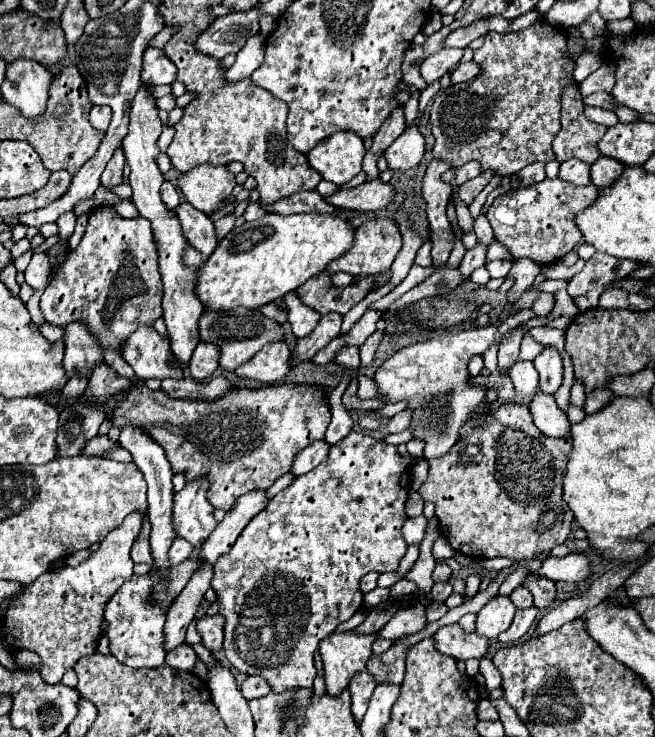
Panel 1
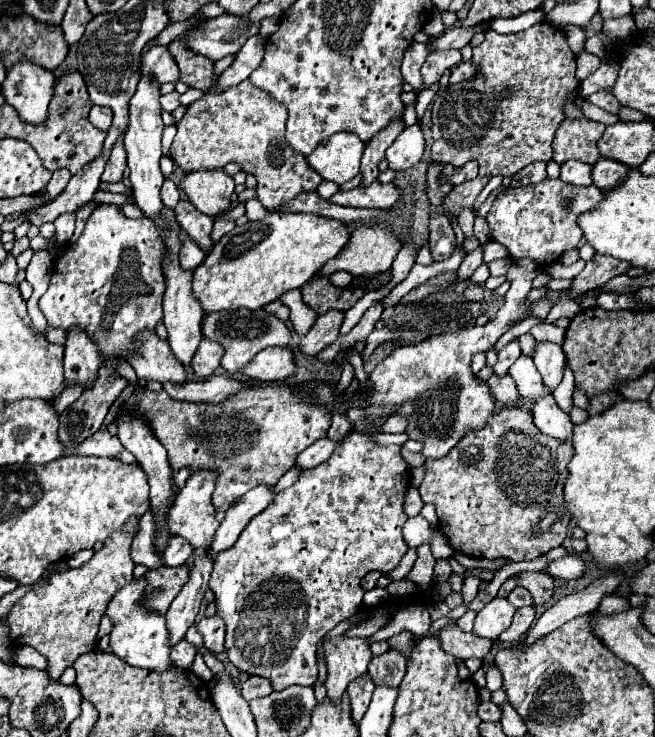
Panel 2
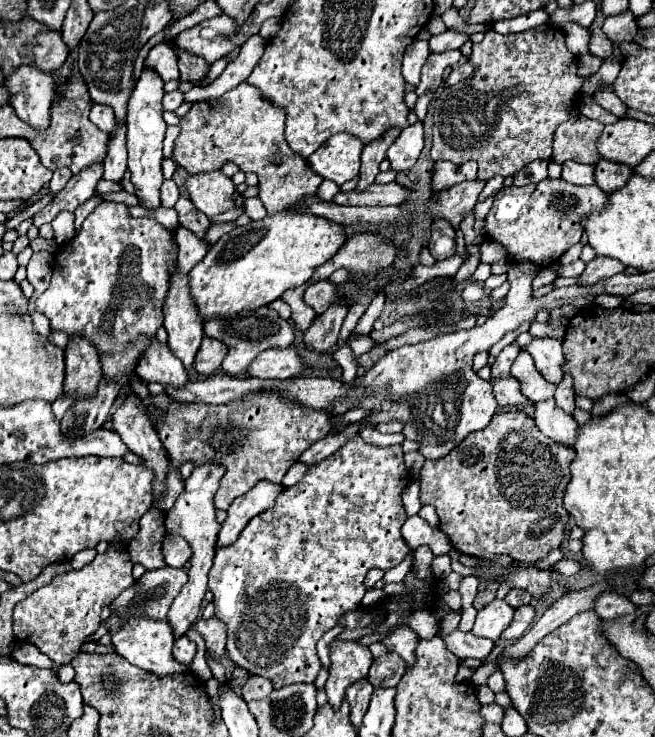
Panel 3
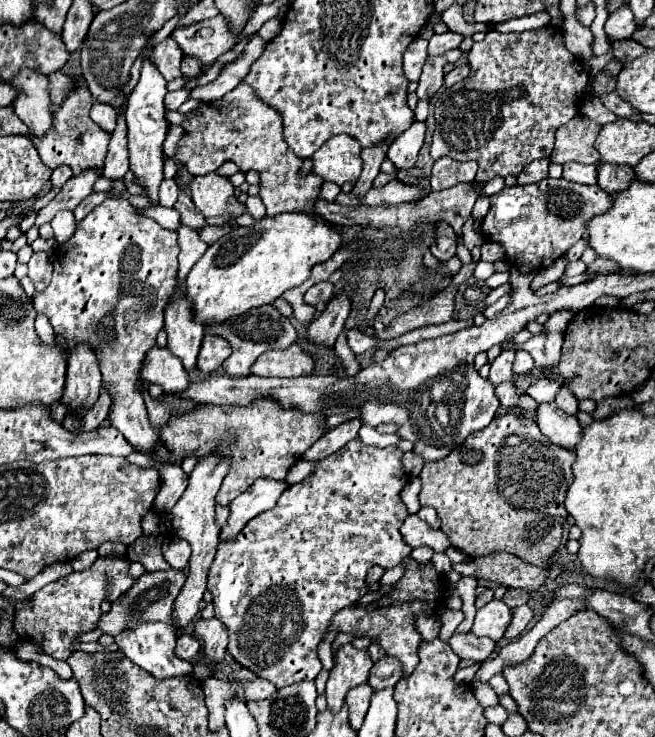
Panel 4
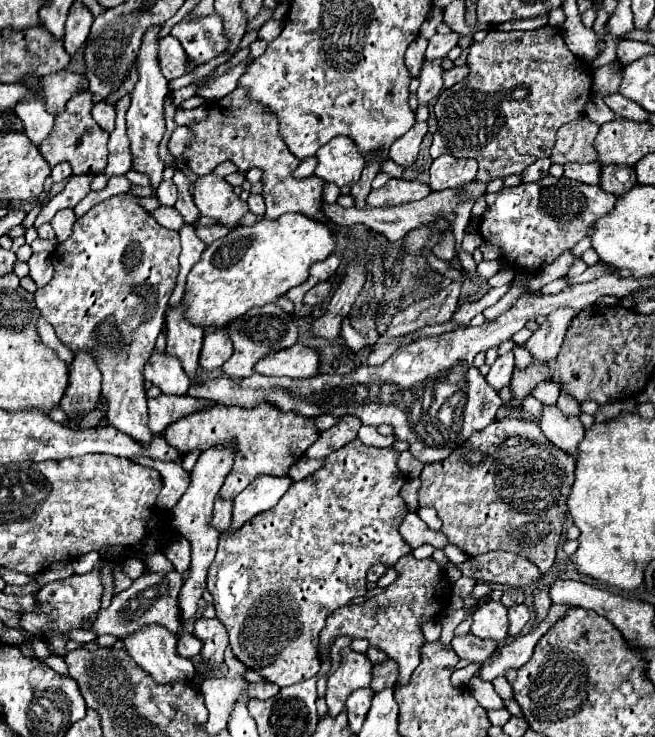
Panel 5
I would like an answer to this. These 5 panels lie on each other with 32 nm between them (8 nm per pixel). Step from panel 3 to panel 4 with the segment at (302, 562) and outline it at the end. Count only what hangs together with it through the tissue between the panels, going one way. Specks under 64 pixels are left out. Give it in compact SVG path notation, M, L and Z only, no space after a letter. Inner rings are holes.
M354 438L350 440L344 448L340 448L336 454L324 458L312 474L308 474L302 482L294 484L294 486L288 486L282 496L278 498L278 504L268 510L268 512L262 512L260 516L252 518L244 528L242 532L236 536L234 542L220 542L218 544L218 552L216 552L216 558L214 558L214 564L208 572L208 590L212 592L214 596L214 608L216 608L216 618L220 618L220 622L226 624L228 628L228 636L230 636L230 642L228 642L228 652L230 656L244 668L252 670L254 674L258 674L260 678L266 678L270 680L276 688L282 688L282 686L290 686L290 684L296 684L296 682L302 682L302 680L314 680L318 676L318 672L322 670L322 664L318 660L318 654L316 654L316 646L318 642L322 640L324 632L330 628L330 622L332 622L332 616L342 610L342 608L350 608L354 606L366 592L366 572L372 568L372 566L382 566L382 568L394 568L398 566L410 552L412 548L402 540L402 534L400 534L400 526L404 522L404 518L408 516L406 512L406 506L404 502L400 500L400 492L402 488L406 486L408 482L408 474L404 472L402 468L402 450L398 446L388 446L388 448L376 448L376 446L366 446L360 438Z

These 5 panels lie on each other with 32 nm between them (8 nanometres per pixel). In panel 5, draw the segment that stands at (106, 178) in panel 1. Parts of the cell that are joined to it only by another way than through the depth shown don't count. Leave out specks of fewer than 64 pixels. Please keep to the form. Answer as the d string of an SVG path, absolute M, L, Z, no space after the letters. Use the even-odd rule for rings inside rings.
M124 96L116 104L116 128L110 134L108 142L108 168L104 170L106 178L126 174L132 168L132 156L130 156L130 140L126 136L126 110L130 104L130 96Z

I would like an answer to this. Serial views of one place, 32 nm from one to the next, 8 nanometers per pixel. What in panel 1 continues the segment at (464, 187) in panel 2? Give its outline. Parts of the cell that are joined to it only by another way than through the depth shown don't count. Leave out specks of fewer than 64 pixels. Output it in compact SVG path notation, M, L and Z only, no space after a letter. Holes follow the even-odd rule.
M482 172L482 174L476 176L474 180L468 180L466 184L462 184L462 186L460 186L460 192L458 192L460 200L462 200L464 204L470 204L470 202L484 190L484 186L486 186L494 176L496 176L496 172Z

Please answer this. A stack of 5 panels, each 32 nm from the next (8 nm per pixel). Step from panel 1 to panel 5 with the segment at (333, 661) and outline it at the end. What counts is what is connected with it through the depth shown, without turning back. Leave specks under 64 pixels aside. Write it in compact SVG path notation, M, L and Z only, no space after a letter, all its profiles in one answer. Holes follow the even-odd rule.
M350 646L340 652L340 666L338 670L328 678L328 690L326 690L326 704L330 716L338 716L344 706L350 692L358 688L370 686L372 678L372 662L366 654L354 652Z

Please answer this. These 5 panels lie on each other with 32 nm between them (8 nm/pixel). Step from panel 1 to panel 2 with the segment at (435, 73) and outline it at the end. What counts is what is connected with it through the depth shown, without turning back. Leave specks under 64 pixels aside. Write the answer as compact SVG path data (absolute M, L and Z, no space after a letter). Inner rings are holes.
M438 50L428 54L426 62L422 64L422 78L424 78L424 88L436 84L446 68L454 68L462 60L460 50Z

